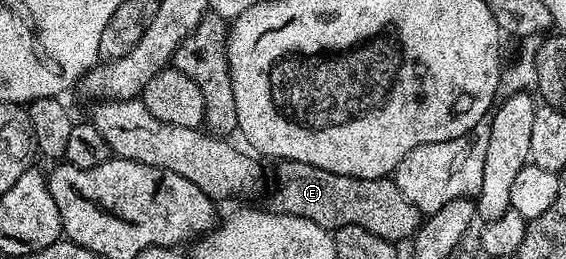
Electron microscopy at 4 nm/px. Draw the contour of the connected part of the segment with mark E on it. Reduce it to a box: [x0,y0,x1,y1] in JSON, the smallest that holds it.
[272,160,423,242]

